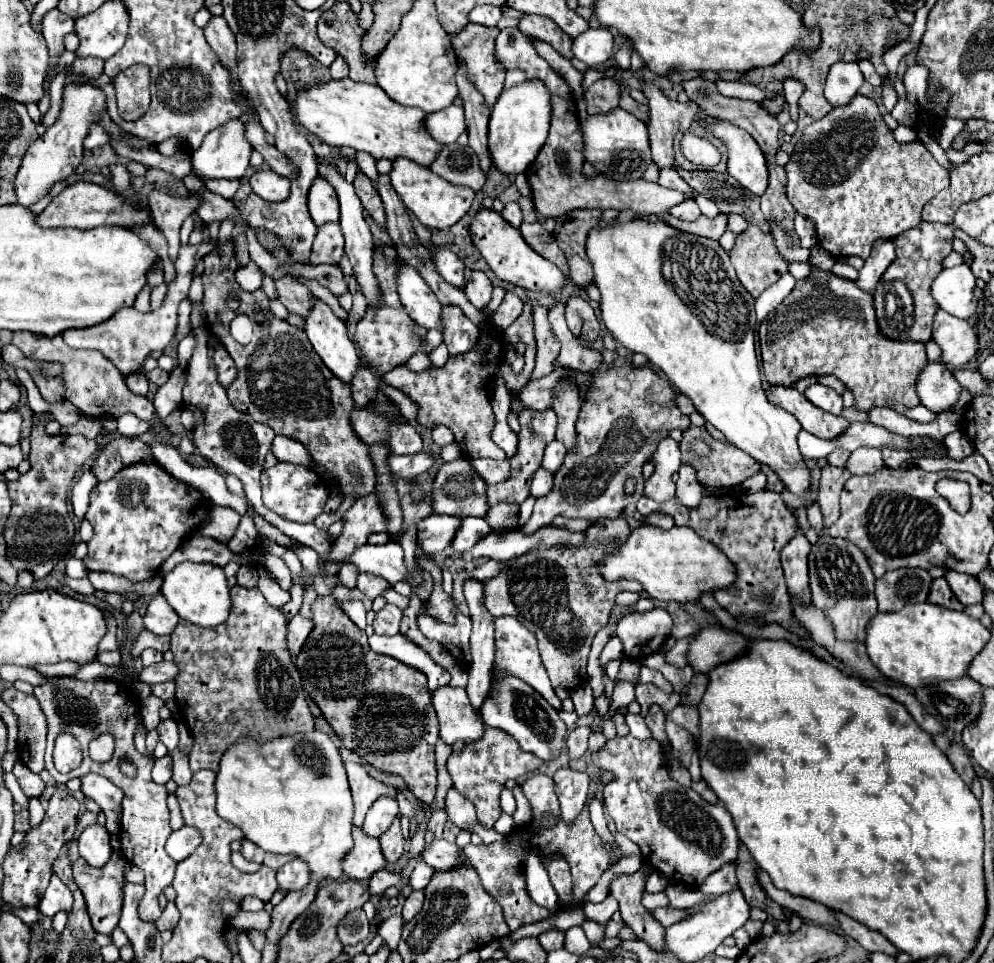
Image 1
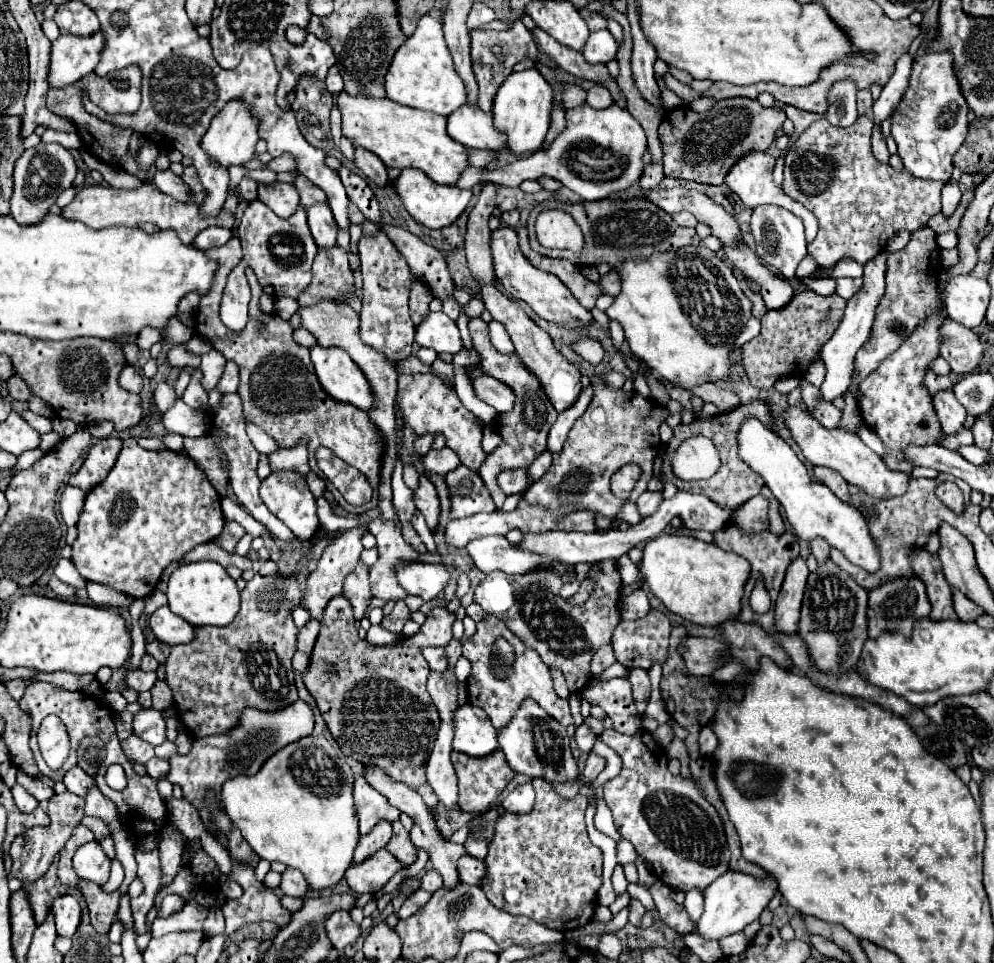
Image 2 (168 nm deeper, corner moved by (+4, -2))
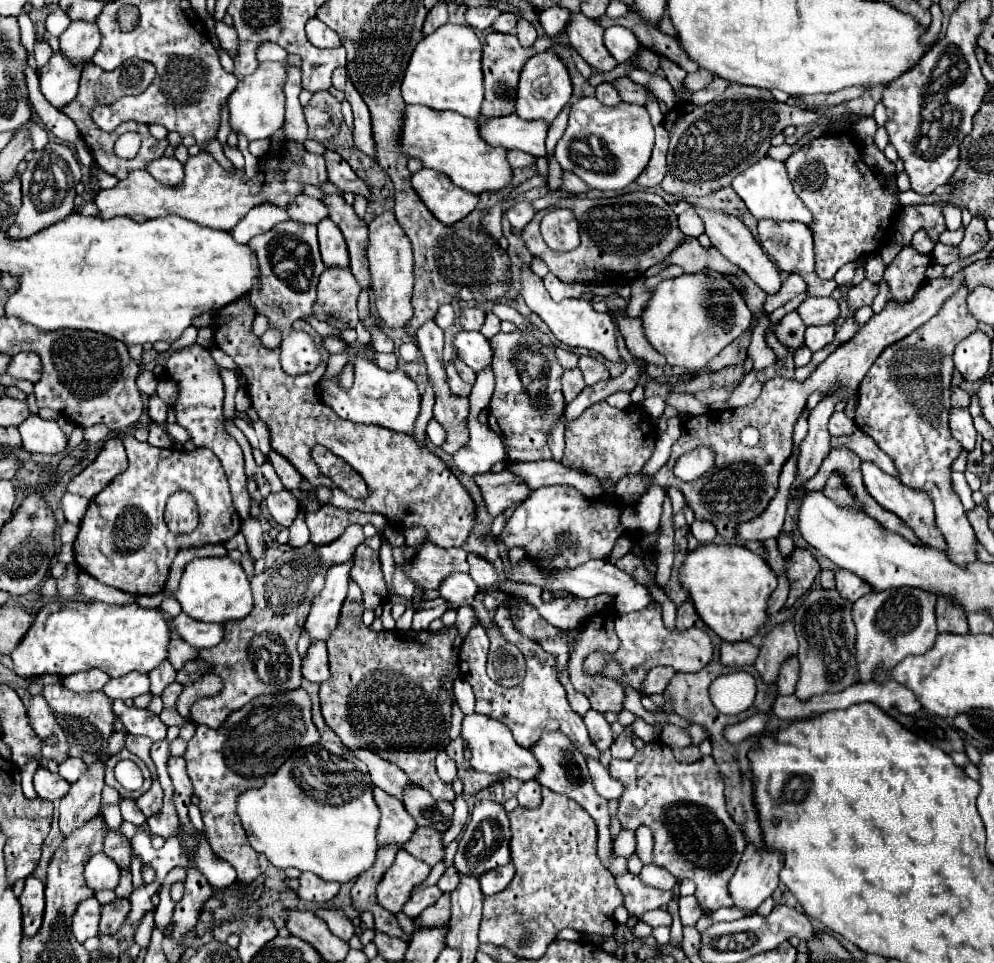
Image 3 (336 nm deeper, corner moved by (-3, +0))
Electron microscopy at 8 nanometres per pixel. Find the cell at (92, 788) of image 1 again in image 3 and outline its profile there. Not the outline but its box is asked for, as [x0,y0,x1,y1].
[60,758,86,782]

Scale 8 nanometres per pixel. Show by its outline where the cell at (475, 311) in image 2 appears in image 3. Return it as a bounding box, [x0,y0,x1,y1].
[458,308,484,330]

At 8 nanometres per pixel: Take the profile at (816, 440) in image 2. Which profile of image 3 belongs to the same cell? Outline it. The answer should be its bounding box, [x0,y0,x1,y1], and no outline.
[862,462,946,550]

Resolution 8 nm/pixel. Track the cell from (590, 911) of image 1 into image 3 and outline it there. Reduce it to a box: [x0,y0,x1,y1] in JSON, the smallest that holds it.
[532,732,628,876]

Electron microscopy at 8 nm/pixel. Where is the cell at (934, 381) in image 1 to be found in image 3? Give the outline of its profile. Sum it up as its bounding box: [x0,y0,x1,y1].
[950,408,976,452]

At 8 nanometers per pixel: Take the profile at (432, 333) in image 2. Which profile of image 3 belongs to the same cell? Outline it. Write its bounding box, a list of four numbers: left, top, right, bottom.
[454,330,492,374]

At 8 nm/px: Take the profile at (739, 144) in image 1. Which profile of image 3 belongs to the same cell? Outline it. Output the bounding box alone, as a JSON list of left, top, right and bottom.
[732,158,812,224]

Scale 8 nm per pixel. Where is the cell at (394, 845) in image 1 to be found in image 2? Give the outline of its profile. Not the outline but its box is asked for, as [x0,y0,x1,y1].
[385,822,417,864]

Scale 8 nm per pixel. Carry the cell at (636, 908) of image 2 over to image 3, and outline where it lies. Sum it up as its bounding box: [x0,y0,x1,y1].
[616,872,674,916]

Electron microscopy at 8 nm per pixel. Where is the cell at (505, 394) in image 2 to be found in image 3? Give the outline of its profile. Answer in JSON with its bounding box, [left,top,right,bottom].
[452,356,476,384]

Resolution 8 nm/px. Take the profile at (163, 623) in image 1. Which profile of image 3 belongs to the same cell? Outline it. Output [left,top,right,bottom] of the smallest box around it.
[172,612,224,648]

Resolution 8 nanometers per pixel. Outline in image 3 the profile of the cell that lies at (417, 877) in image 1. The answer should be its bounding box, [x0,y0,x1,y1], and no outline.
[438,866,460,892]

